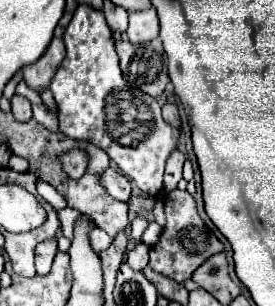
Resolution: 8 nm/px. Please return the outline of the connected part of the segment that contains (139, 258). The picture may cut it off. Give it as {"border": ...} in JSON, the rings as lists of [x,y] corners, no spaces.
{"border":[[[138,242],[126,254],[126,264],[132,266],[132,270],[144,270],[148,266],[148,252],[150,252],[150,246],[146,246],[144,242]]]}

